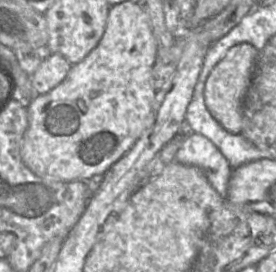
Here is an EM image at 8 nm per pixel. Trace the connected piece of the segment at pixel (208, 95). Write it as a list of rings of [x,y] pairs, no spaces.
[[[250,43],[232,47],[210,72],[204,90],[205,104],[215,120],[229,133],[242,131],[242,103],[250,87],[259,51]]]

